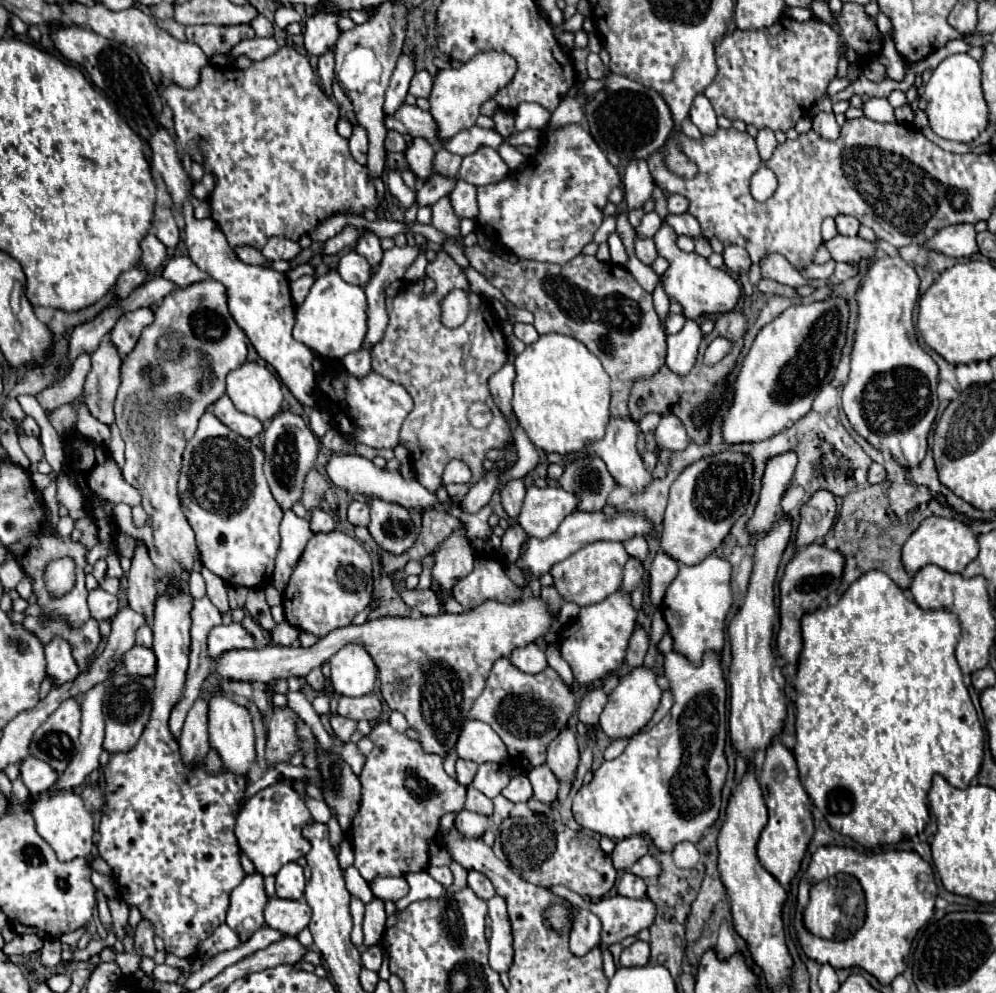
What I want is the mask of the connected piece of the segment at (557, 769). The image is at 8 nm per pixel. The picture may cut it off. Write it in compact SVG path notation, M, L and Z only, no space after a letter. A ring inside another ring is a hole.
M565 730L561 732L561 736L557 736L557 740L553 740L553 744L549 744L547 766L557 776L559 782L571 786L577 774L577 764L579 764L579 750L575 734L571 730Z

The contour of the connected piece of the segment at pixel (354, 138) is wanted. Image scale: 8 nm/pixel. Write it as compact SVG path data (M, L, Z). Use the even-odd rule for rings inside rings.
M359 124L353 126L353 134L349 138L349 150L359 164L367 164L367 132Z

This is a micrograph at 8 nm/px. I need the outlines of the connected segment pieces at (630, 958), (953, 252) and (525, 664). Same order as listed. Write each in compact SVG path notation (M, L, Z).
M633 942L621 954L621 966L645 966L649 962L649 944L647 942Z
M955 224L941 228L925 242L927 250L941 252L951 258L969 258L977 252L973 224Z
M531 642L527 646L519 646L511 652L511 662L527 674L537 674L547 666L547 658L545 658L545 650L537 644Z

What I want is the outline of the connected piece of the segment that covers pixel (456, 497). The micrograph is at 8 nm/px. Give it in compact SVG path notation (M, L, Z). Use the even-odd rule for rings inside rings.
M437 252L435 260L427 264L427 278L435 280L435 290L431 294L423 294L425 290L425 280L417 280L409 286L405 286L403 290L399 290L397 296L387 298L387 314L389 314L389 326L385 330L385 336L381 340L381 344L377 344L377 348L371 350L371 368L373 372L381 374L383 378L401 384L413 398L415 406L409 412L409 416L405 418L403 426L401 426L401 444L411 452L411 464L413 470L417 472L417 480L431 492L435 492L441 484L441 476L445 466L451 460L463 460L469 470L471 470L471 480L467 484L447 484L447 492L451 496L453 502L461 502L461 498L465 496L465 492L469 492L469 488L485 474L481 462L485 460L485 452L489 448L503 448L507 442L511 442L511 432L509 432L509 424L505 422L505 418L501 414L495 414L491 424L483 430L473 428L467 420L467 408L471 402L485 402L487 406L491 406L495 410L491 392L489 392L489 378L507 362L507 342L503 336L503 330L497 322L497 316L493 314L491 306L487 304L487 300L479 294L475 294L467 282L467 276L463 274L463 270L453 262L453 258L447 252ZM453 290L463 290L469 296L469 316L467 320L457 326L457 328L447 328L445 324L441 324L441 302L447 294L451 294Z

